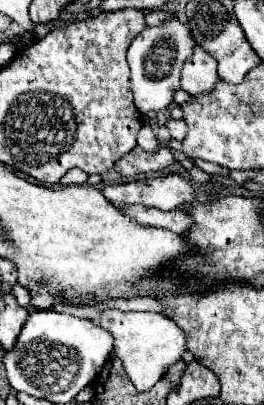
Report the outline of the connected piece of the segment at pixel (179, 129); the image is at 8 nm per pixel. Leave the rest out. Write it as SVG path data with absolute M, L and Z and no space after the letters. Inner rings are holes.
M170 119L170 121L166 123L166 127L168 127L168 131L170 131L172 139L178 139L178 141L182 141L182 139L186 137L186 131L188 131L188 127L186 127L186 123L184 123L184 121L174 121L174 119Z

